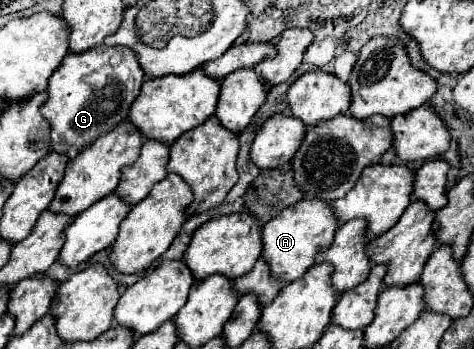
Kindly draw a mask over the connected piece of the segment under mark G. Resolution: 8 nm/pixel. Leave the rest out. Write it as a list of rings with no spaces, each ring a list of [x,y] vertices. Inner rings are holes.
[[[100,45],[78,55],[68,53],[60,67],[52,73],[48,83],[48,99],[44,107],[40,107],[42,117],[50,123],[52,129],[52,151],[74,159],[80,151],[84,151],[84,147],[90,147],[98,137],[120,125],[128,117],[128,109],[140,93],[142,83],[144,71],[136,63],[136,55],[128,47]],[[112,59],[120,59],[120,65]],[[106,65],[112,69],[108,83],[102,89],[92,89],[92,85],[86,79]]]

